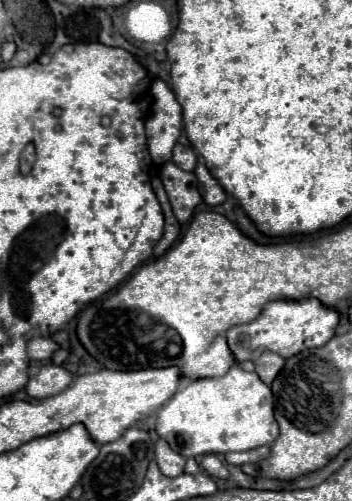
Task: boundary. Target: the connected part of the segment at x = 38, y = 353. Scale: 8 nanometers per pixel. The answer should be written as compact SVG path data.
M33 338L27 342L27 354L35 360L51 360L57 350L59 346L51 338Z

